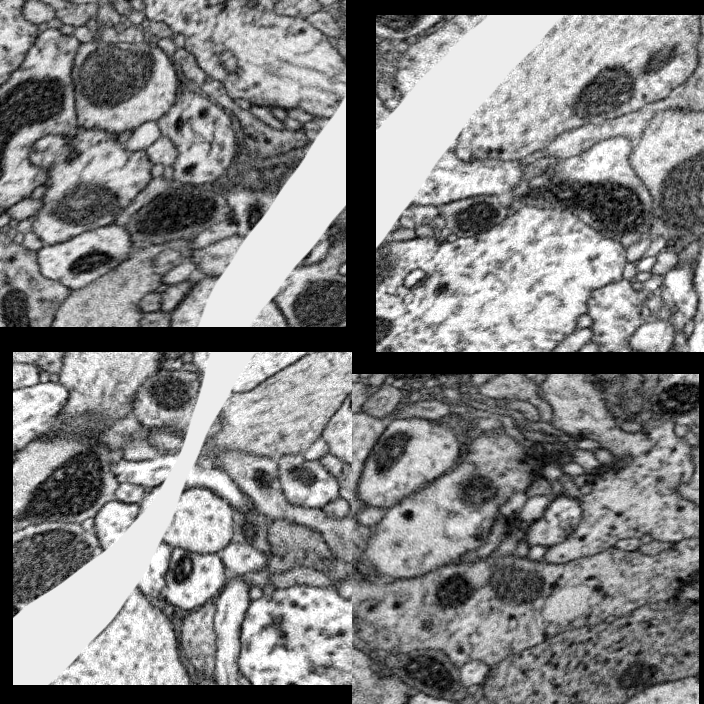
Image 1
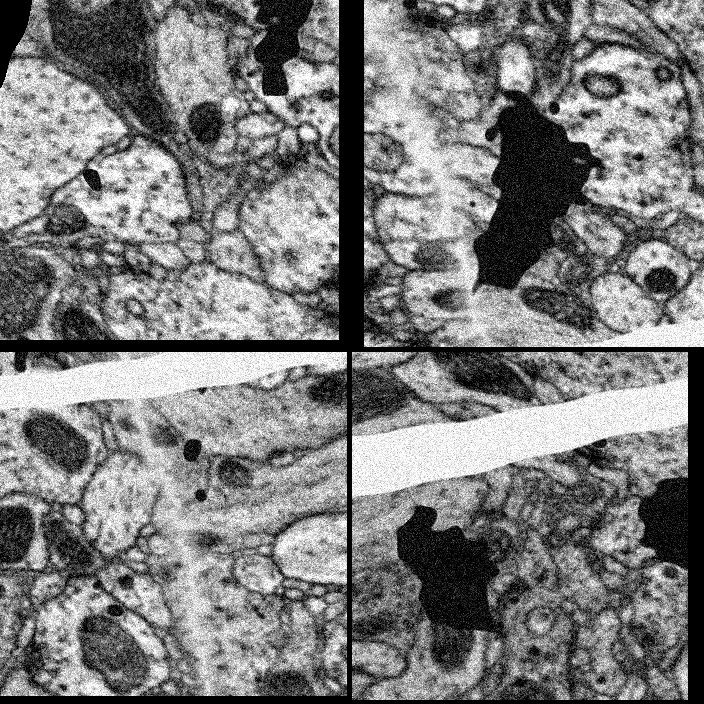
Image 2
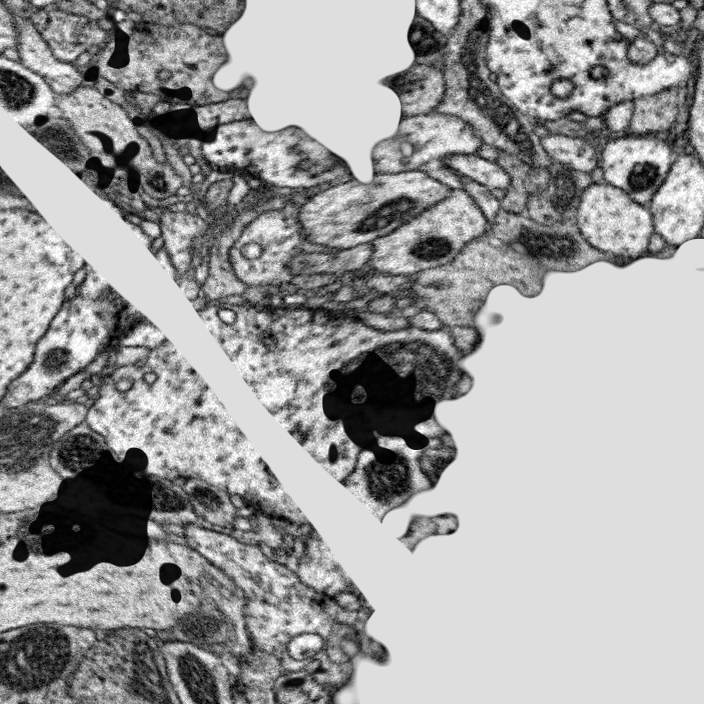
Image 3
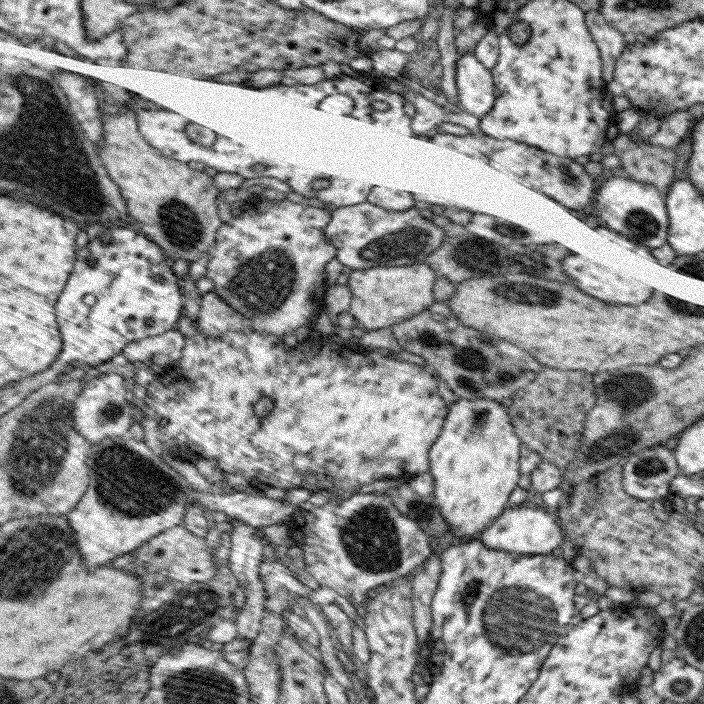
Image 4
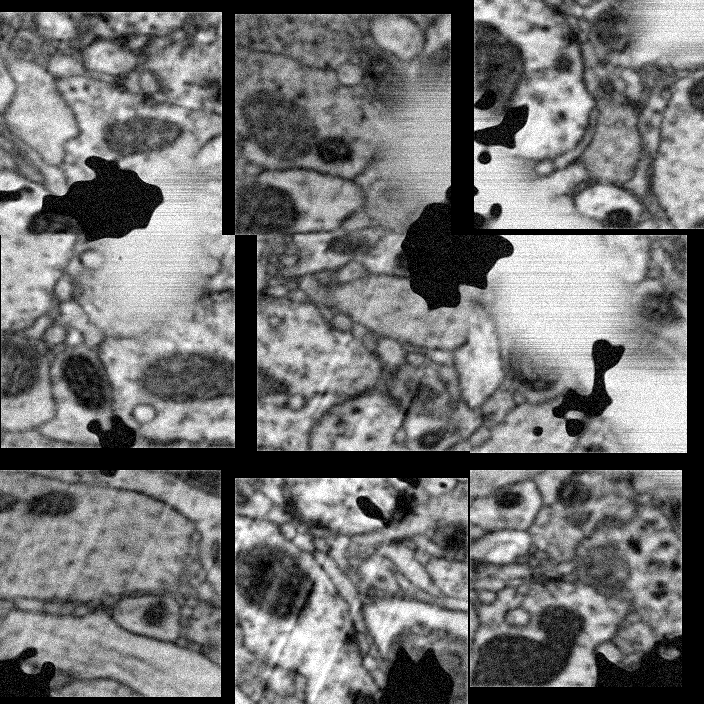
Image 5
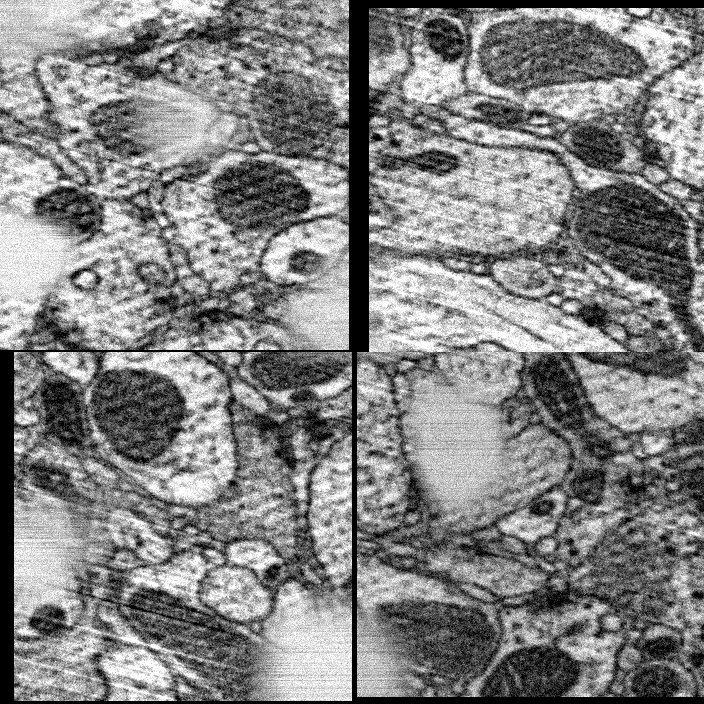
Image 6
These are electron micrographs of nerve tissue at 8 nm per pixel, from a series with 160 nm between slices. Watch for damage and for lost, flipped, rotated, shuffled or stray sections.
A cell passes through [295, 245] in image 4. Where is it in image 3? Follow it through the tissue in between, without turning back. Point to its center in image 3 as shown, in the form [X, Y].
[274, 228]

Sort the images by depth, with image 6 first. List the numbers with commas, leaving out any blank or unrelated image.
6, 5, 1, 3, 2, 4

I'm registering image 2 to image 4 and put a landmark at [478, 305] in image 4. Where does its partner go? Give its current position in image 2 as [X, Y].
[523, 311]

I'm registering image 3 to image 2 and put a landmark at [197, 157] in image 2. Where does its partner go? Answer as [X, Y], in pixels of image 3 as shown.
[174, 222]

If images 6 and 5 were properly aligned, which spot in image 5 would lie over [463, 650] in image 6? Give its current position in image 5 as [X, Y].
[456, 666]

